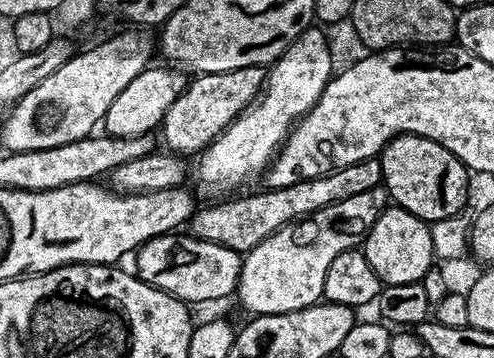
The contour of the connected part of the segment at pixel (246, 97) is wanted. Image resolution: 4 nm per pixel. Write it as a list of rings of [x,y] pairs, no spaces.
[[[264,66],[231,69],[223,73],[198,74],[186,82],[183,93],[175,97],[171,109],[163,117],[159,139],[164,150],[182,157],[200,156],[227,128],[251,106],[265,86]]]

